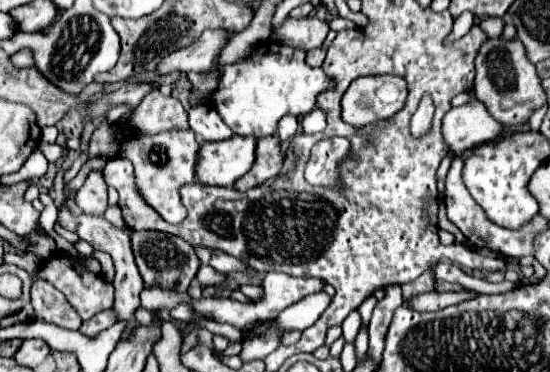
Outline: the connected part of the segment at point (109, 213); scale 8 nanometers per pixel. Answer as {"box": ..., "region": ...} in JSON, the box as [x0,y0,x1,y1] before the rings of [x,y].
{"box":[104,206,126,228],"region":[[[109,206],[107,207],[107,211],[105,212],[104,217],[108,220],[112,225],[117,228],[124,228],[126,224],[124,222],[121,210],[119,206]]]}

